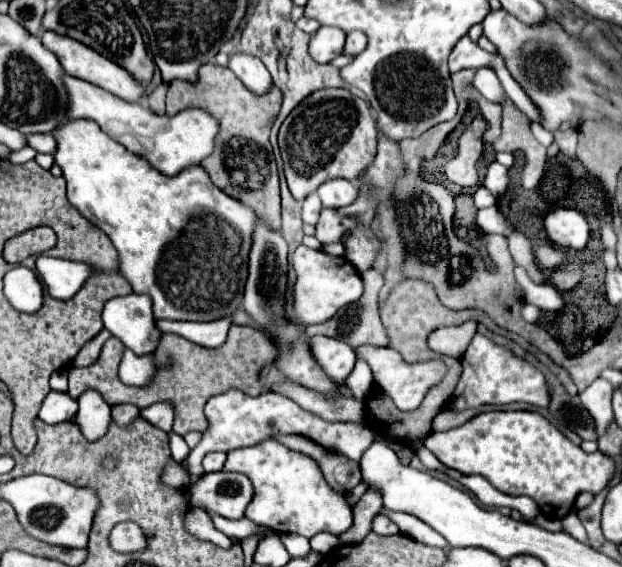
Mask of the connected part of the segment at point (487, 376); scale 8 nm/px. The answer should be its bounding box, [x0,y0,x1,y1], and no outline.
[449,333,549,409]

